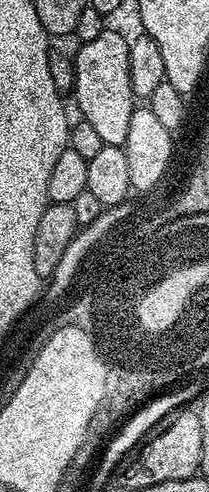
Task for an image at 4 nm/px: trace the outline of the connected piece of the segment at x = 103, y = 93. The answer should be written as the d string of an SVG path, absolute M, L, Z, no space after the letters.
M104 30L97 34L97 38L84 40L78 45L79 49L73 53L75 67L75 84L73 96L75 104L79 107L78 115L89 126L97 130L101 142L109 146L121 148L125 142L125 137L129 134L129 118L133 118L133 110L137 107L137 98L133 94L133 86L129 86L129 40L119 32Z

